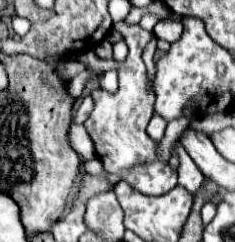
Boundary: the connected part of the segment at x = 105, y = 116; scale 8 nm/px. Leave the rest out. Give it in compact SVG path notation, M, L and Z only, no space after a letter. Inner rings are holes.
M138 25L130 27L130 53L134 55L134 69L130 65L120 65L120 87L116 93L108 93L104 89L94 89L90 93L94 101L94 109L90 117L84 121L84 127L94 143L96 155L102 161L106 173L124 173L124 181L146 195L162 195L176 187L178 173L168 165L158 161L156 143L150 141L146 133L146 125L154 113L154 93L148 89L146 65L142 61L142 51L150 41L152 33L140 29Z

